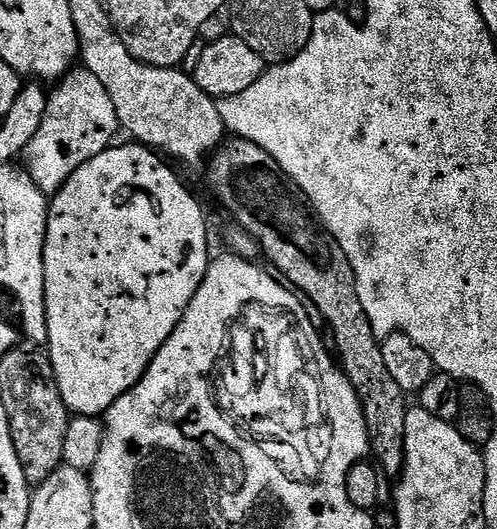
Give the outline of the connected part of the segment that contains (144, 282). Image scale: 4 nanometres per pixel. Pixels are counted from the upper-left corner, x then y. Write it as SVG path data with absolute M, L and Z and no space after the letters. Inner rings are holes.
M119 144L111 145L110 149L100 152L100 156L88 160L88 164L76 168L76 172L72 172L72 176L69 180L58 189L58 193L53 195L48 202L50 215L48 216L46 239L44 240L44 300L42 301L42 305L46 307L44 331L46 330L46 342L50 345L50 350L48 349L48 357L50 360L50 367L54 369L54 375L58 381L60 396L64 400L64 404L70 409L71 415L81 416L83 418L98 418L99 416L105 415L106 410L112 408L112 404L116 404L116 400L120 400L120 396L124 396L124 392L128 392L140 379L142 379L144 372L152 364L156 352L168 341L172 336L174 329L178 327L179 320L184 316L184 312L188 308L192 296L196 296L196 292L200 288L200 284L206 275L206 269L210 267L212 261L212 253L210 254L210 234L206 231L206 214L202 211L201 204L194 199L193 192L190 191L180 179L178 179L177 172L170 167L173 165L171 165L161 153L151 150L148 146L143 146L141 144L129 144L130 146L118 145Z

